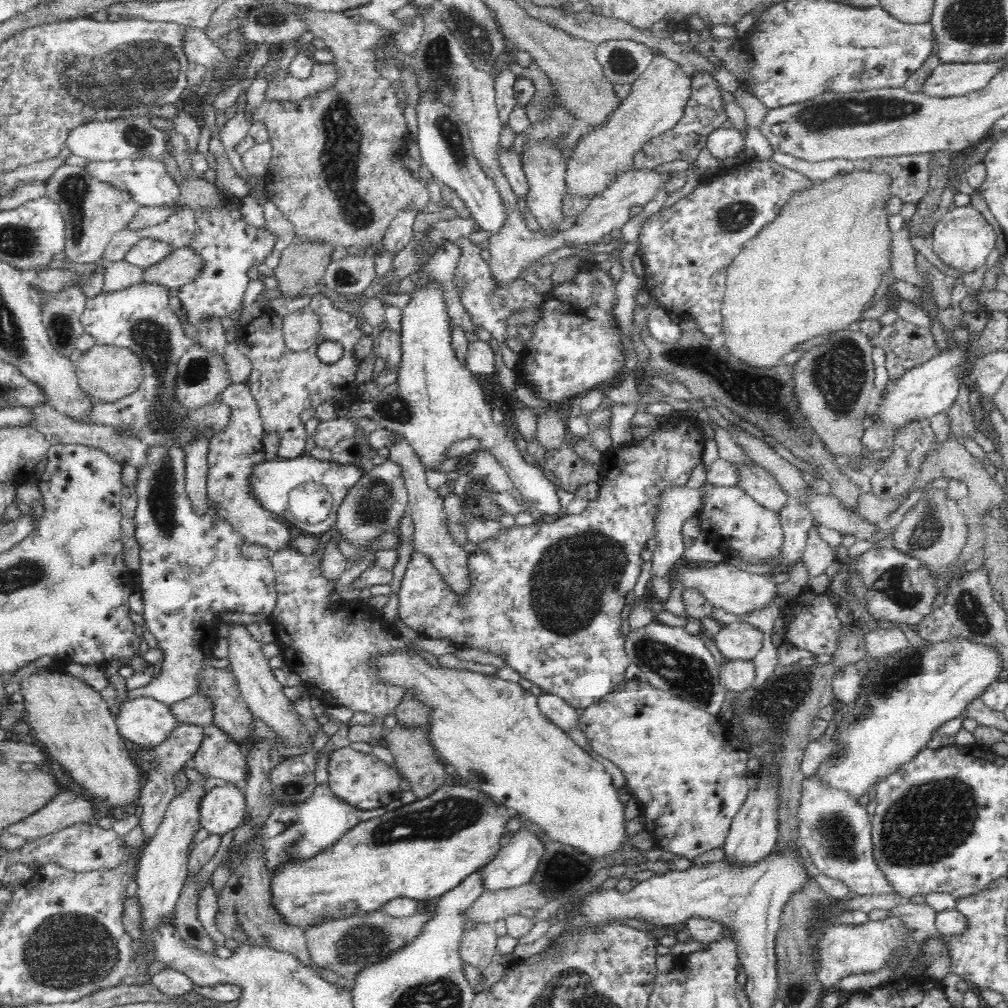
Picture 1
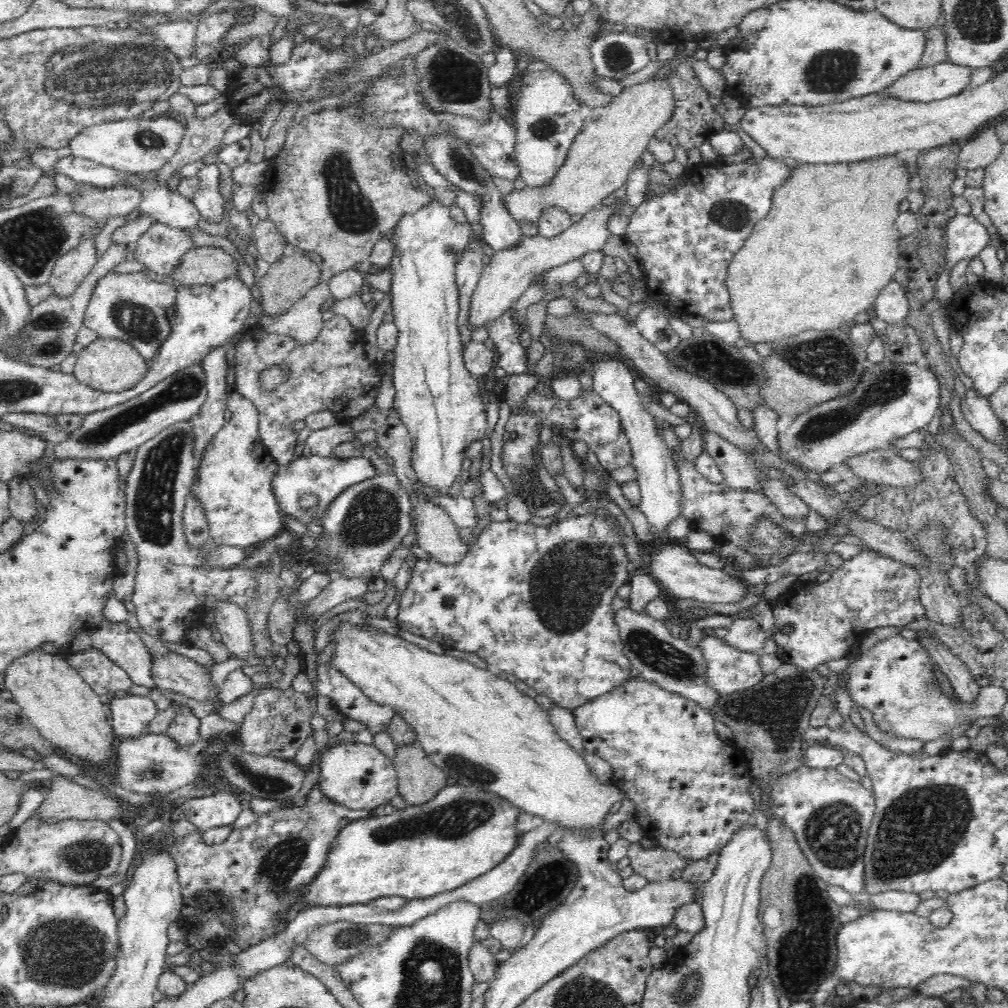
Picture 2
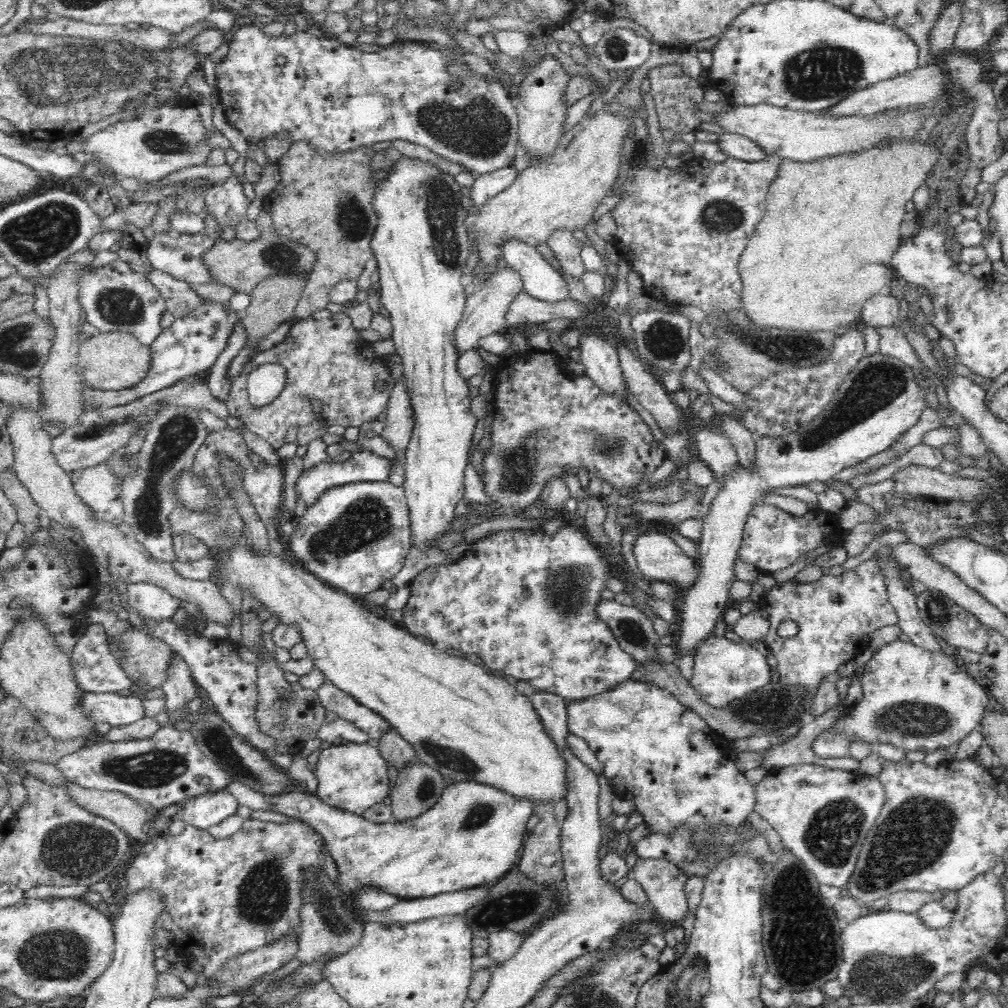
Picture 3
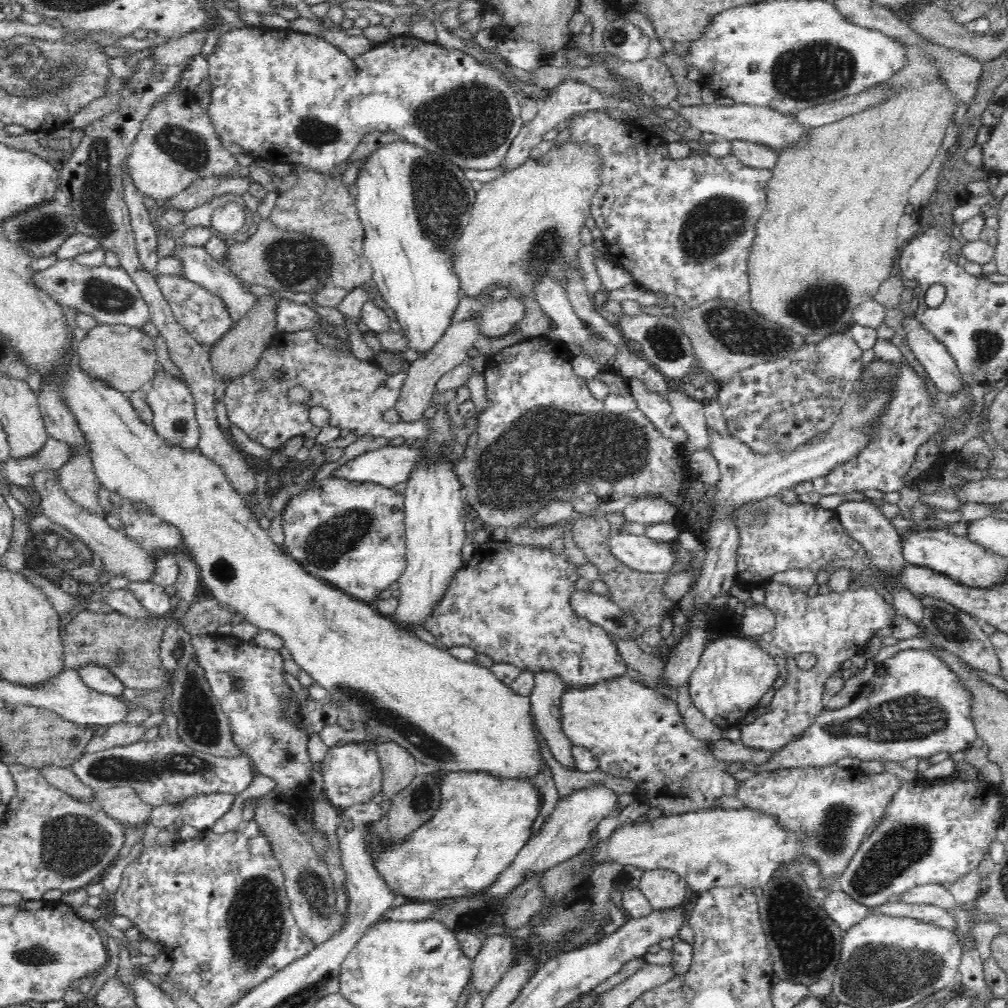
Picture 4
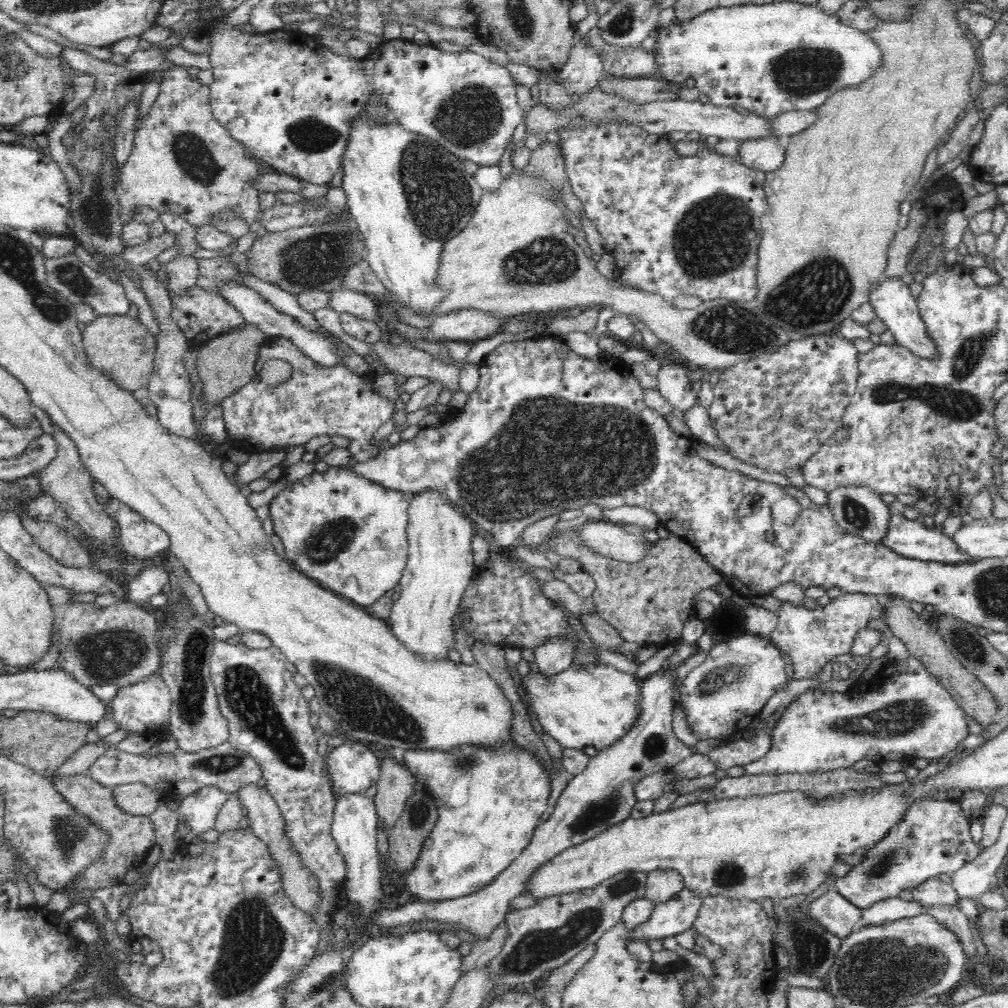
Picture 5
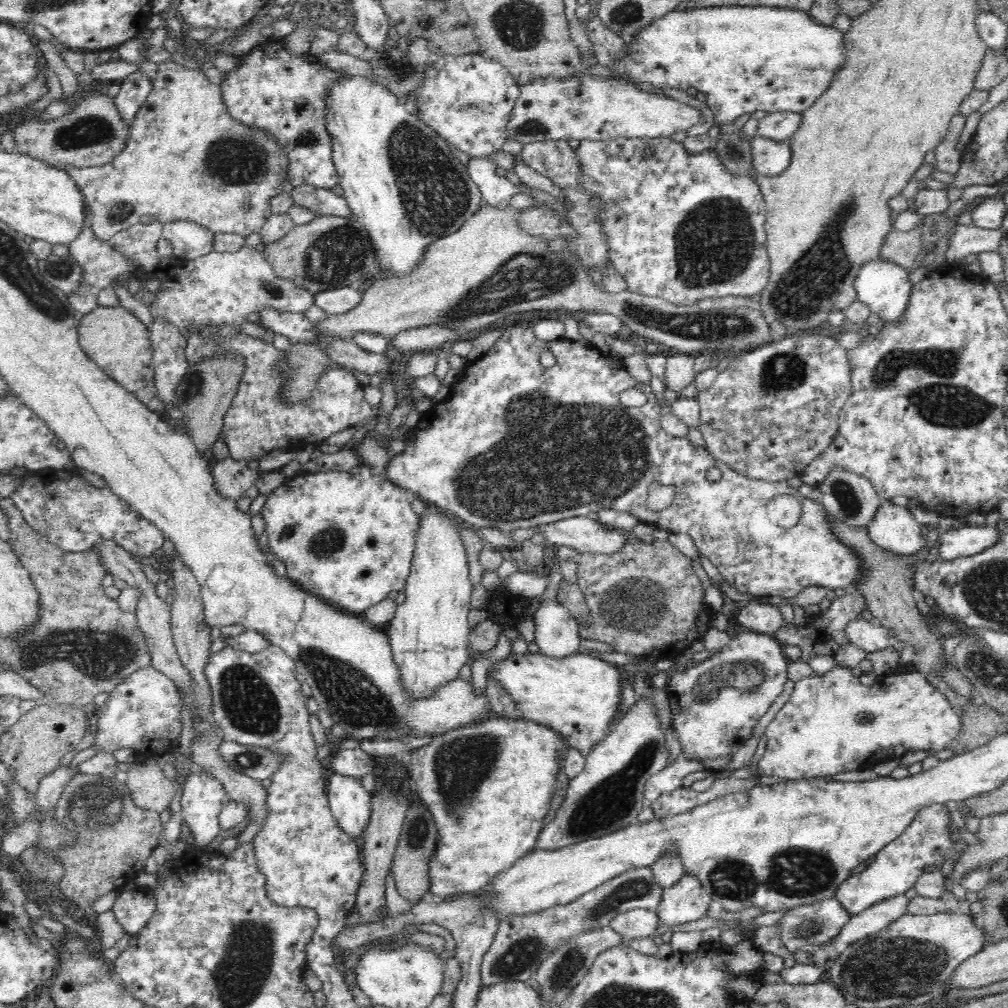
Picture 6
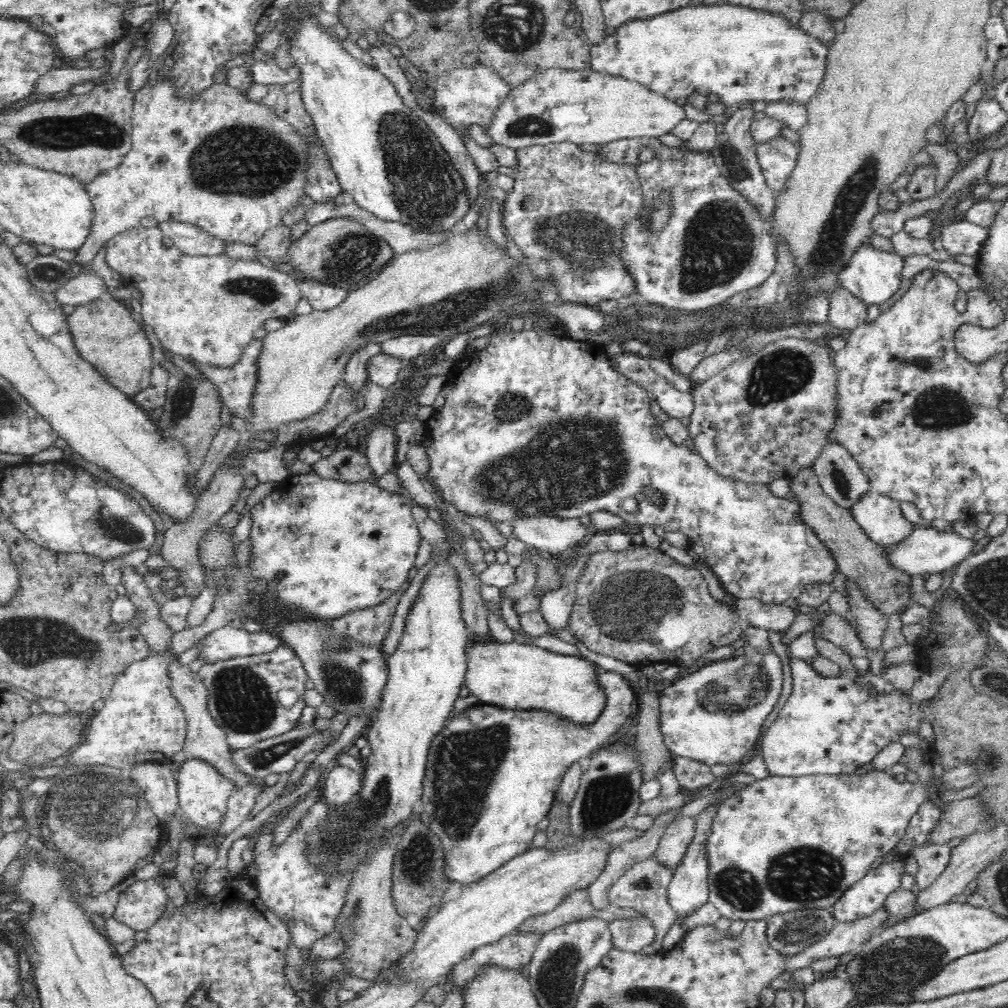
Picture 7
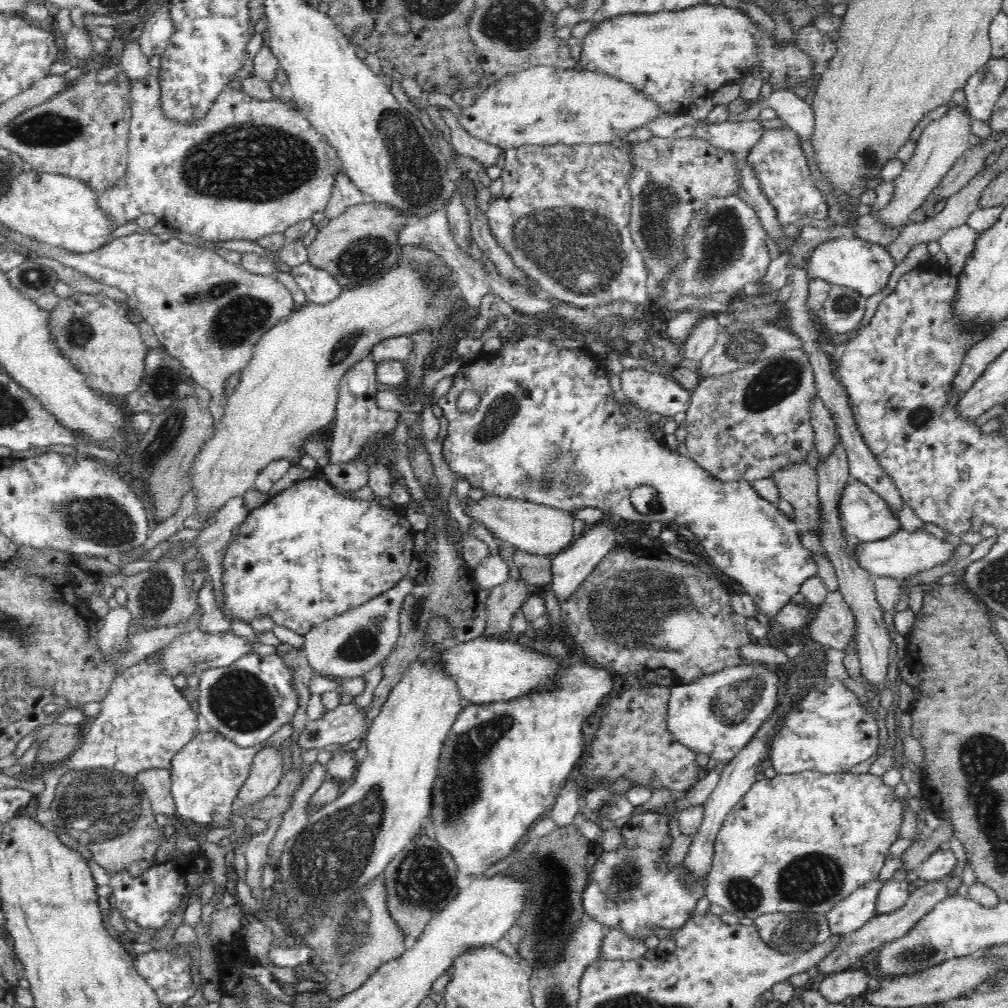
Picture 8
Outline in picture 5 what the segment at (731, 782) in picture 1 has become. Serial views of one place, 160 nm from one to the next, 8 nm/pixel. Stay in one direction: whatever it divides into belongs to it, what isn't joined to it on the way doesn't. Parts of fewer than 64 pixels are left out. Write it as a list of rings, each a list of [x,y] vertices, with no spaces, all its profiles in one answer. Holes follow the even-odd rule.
[[[572,663],[568,670],[550,680],[533,668],[525,677],[520,677],[520,680],[521,693],[529,697],[526,704],[538,728],[548,732],[563,748],[583,750],[591,758],[628,735],[642,713],[641,687],[638,686],[640,679],[612,665],[596,664],[595,667],[585,668]]]

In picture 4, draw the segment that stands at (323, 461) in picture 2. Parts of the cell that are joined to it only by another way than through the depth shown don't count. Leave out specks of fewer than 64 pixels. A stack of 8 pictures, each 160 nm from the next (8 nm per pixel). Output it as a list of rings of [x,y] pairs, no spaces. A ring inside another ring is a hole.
[[[380,442],[340,466],[331,476],[348,482],[382,483],[386,487],[394,487],[408,478],[420,457],[420,448],[410,444],[391,446]]]

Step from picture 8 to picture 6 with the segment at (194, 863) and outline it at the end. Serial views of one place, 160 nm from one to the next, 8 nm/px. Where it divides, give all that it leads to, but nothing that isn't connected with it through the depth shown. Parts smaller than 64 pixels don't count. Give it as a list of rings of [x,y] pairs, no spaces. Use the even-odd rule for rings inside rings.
[[[135,886],[117,897],[113,904],[115,919],[126,934],[137,934],[155,911],[156,901],[152,889]]]

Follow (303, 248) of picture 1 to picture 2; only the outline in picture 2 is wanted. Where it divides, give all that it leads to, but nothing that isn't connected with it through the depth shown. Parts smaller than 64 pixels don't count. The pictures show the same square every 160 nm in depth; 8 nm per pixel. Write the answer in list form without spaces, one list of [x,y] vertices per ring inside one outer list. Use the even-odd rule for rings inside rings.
[[[293,248],[289,255],[282,255],[275,263],[272,263],[267,274],[258,281],[262,314],[284,314],[296,301],[304,298],[311,288],[318,286],[322,280],[321,262],[314,262],[301,249]]]

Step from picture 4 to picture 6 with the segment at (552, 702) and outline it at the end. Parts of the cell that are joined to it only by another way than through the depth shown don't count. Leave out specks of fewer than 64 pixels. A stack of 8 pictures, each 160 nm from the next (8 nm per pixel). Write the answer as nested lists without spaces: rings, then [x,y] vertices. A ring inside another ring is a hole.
[[[558,600],[542,602],[533,620],[536,623],[536,652],[558,660],[580,652],[579,622]]]

